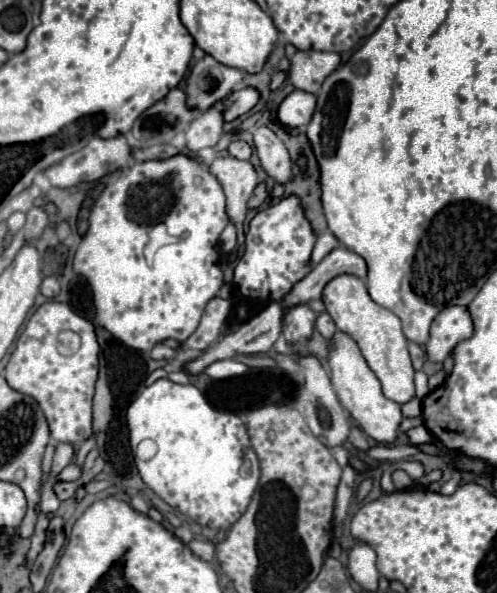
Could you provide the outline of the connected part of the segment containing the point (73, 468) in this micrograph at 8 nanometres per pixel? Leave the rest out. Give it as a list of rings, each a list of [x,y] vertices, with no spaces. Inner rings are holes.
[[[69,463],[61,473],[59,473],[59,479],[61,481],[77,481],[81,475],[81,469],[77,463]]]

